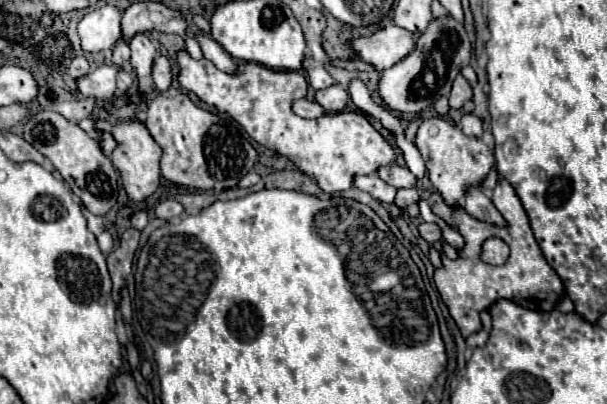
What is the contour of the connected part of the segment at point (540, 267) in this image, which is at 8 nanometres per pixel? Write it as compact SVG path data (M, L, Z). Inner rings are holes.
M507 179L497 181L497 187L493 189L493 197L491 197L493 205L505 219L503 227L475 219L467 211L463 211L463 207L459 207L459 205L447 205L437 191L431 193L429 201L437 201L437 203L429 203L429 205L435 209L435 213L443 215L443 219L455 231L459 231L465 239L463 249L457 251L457 259L441 257L443 267L435 269L435 275L433 275L437 291L443 299L443 303L447 305L451 317L455 319L463 337L469 337L471 333L481 331L483 325L481 325L479 313L485 311L489 305L493 305L497 299L509 299L509 301L515 301L517 305L521 305L525 309L533 309L533 311L551 311L557 307L559 299L565 295L565 285L563 285L561 277L555 273L555 269L545 261L541 247L537 245L535 235L531 231L527 211L523 209L523 203L521 203L517 191L513 189L513 185ZM493 235L501 237L511 247L509 263L499 265L499 267L487 265L479 259L483 241Z

